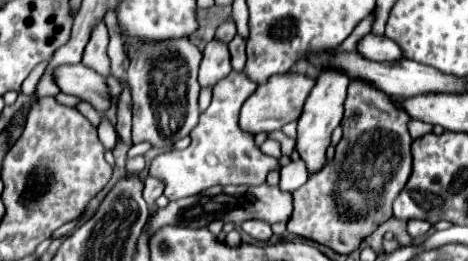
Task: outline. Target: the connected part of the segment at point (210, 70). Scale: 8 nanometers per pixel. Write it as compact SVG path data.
M212 38L202 54L202 62L200 62L200 86L214 86L218 80L222 80L224 76L228 76L228 72L232 70L230 66L230 52L228 52L228 44Z

